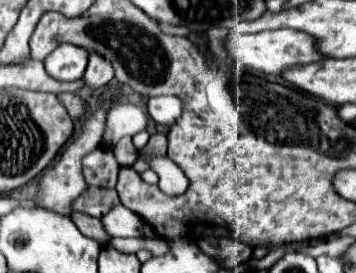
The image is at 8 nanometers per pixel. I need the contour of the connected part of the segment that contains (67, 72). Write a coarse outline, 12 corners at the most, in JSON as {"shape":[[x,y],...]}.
{"shape":[[59,45],[45,57],[57,81],[77,81],[87,67],[87,51]]}

